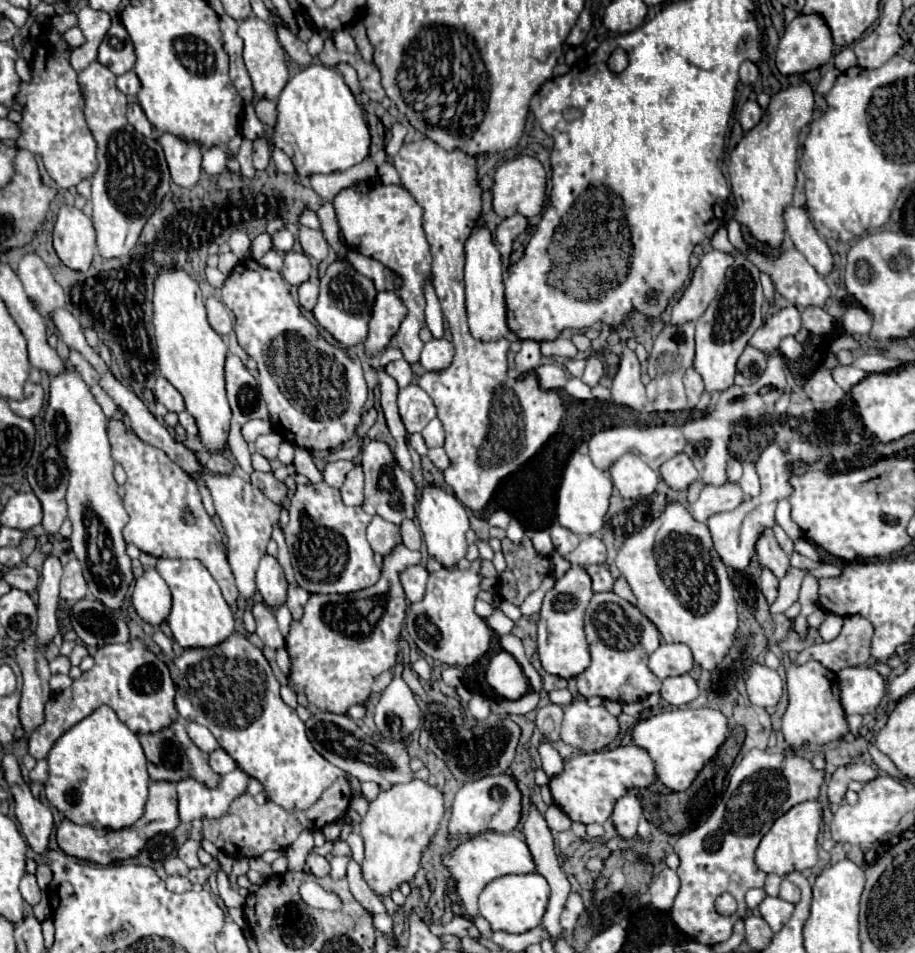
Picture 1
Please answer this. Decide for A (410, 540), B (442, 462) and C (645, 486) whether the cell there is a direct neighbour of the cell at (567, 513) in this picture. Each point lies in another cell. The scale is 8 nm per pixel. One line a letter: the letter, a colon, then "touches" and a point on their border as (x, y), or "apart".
A: apart
B: apart
C: touches (611, 480)

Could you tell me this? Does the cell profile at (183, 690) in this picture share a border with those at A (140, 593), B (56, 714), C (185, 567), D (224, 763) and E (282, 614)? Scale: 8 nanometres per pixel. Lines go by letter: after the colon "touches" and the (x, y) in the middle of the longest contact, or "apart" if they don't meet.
A: apart
B: touches (174, 687)
C: touches (211, 645)
D: touches (230, 756)
E: apart

